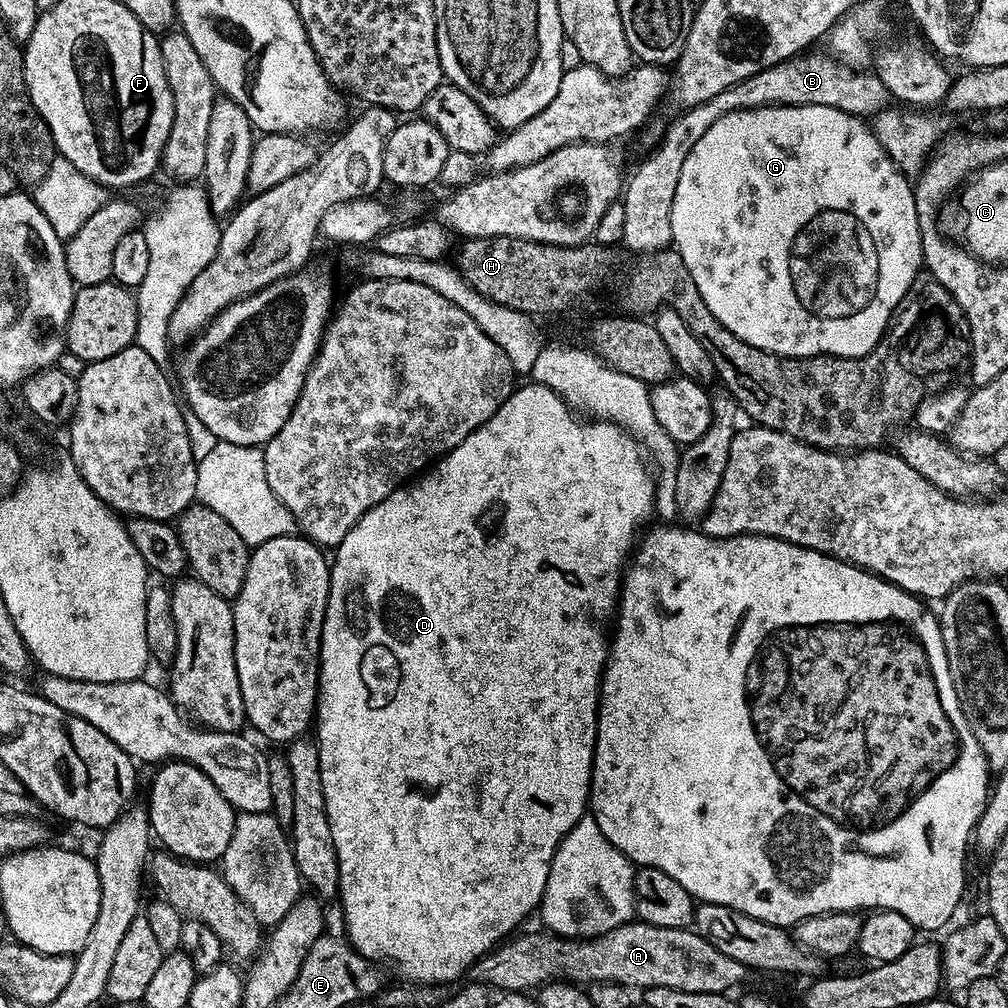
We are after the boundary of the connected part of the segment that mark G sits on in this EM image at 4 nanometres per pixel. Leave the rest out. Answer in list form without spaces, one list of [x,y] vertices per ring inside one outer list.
[[[771,104],[769,108],[738,110],[718,118],[718,122],[714,122],[698,142],[694,142],[694,150],[690,150],[686,162],[682,162],[678,190],[674,190],[670,226],[674,250],[682,262],[686,262],[686,270],[690,270],[694,286],[698,286],[698,294],[702,294],[702,302],[710,306],[710,314],[714,314],[730,334],[742,338],[742,342],[750,342],[750,346],[758,346],[758,350],[779,356],[858,358],[870,354],[884,337],[892,315],[924,263],[913,181],[901,172],[890,154],[886,154],[882,142],[878,142],[871,127],[861,117],[851,116],[834,106]]]

